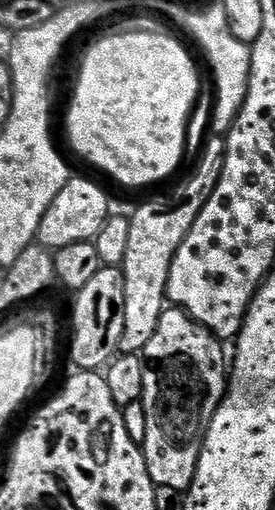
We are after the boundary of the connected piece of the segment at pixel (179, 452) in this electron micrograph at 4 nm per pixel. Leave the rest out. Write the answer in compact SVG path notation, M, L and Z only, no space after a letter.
M175 306L165 307L154 338L146 342L142 353L146 438L142 447L146 470L157 488L170 486L187 493L194 482L206 430L228 390L230 364L226 356L224 360L224 348L210 330Z

